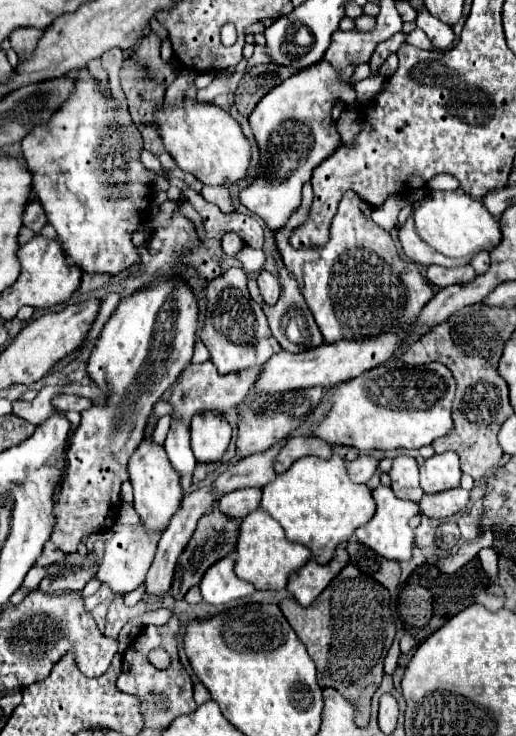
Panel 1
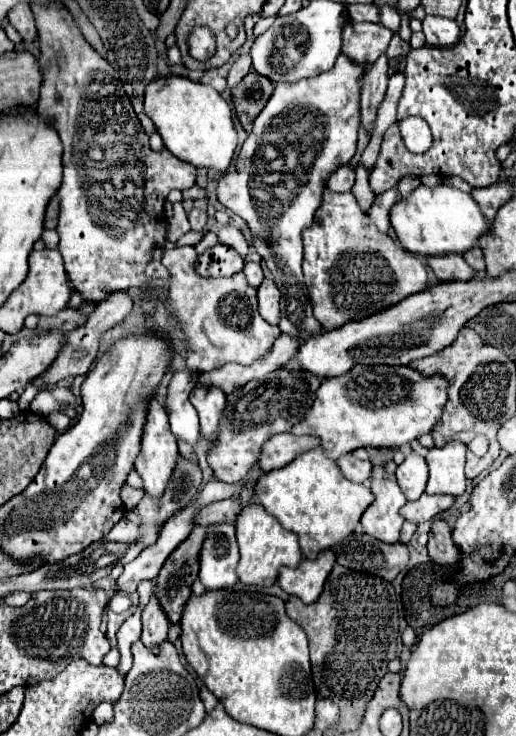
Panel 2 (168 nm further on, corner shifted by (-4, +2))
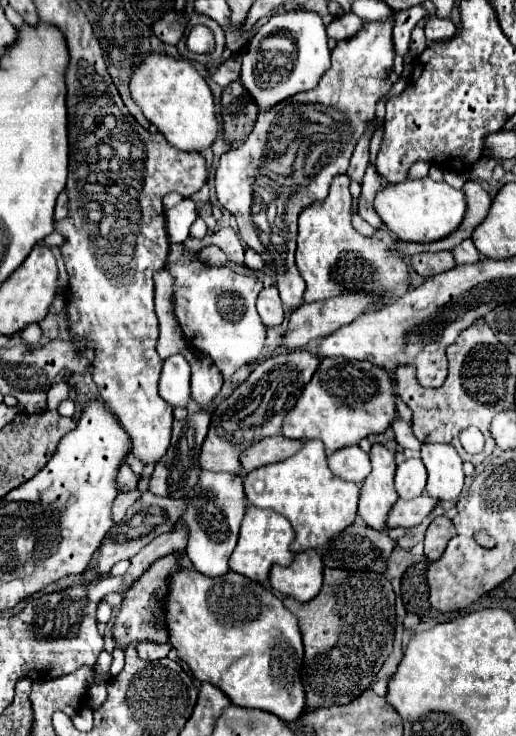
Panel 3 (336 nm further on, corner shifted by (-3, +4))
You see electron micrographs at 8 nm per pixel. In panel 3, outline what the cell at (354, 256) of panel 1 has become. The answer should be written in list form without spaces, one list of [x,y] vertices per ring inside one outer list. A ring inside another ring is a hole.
[[[336,175],[328,197],[324,201],[316,201],[300,213],[296,267],[306,281],[306,303],[332,299],[350,291],[366,293],[390,303],[410,287],[410,265],[404,255],[396,251],[398,241],[384,229],[378,229],[372,237],[364,237],[352,227],[352,195],[348,185],[348,175]]]

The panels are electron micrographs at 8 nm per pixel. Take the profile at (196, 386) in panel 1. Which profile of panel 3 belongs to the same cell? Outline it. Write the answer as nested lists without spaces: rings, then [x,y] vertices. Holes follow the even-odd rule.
[[[344,293],[340,297],[332,297],[332,299],[326,299],[326,301],[316,301],[316,303],[304,303],[300,305],[288,319],[288,331],[286,335],[280,339],[278,347],[284,347],[284,349],[304,349],[310,341],[316,341],[316,339],[322,339],[326,335],[330,335],[332,331],[336,331],[338,327],[354,321],[358,315],[362,315],[366,309],[370,307],[380,307],[382,303],[378,303],[376,299],[372,297],[364,297],[362,293]]]

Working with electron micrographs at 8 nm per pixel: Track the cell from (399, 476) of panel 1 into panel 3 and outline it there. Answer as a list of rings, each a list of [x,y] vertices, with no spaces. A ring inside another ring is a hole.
[[[410,457],[396,469],[396,491],[402,499],[414,499],[424,493],[426,469],[422,459]]]

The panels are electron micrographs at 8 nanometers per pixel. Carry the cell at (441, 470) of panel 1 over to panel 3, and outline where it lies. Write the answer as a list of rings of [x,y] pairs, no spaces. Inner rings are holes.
[[[422,445],[422,461],[428,469],[426,493],[436,499],[458,499],[464,487],[462,459],[452,445]]]

